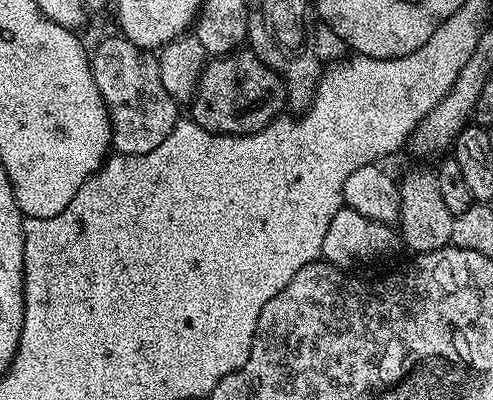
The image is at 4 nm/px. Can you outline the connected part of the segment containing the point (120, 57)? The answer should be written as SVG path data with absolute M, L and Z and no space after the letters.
M114 34L96 46L90 57L93 78L97 82L97 90L101 90L101 98L107 104L107 112L111 116L111 146L116 153L124 156L140 156L149 154L149 150L157 150L165 138L179 123L180 105L161 86L159 61L154 51L138 48L121 34Z

